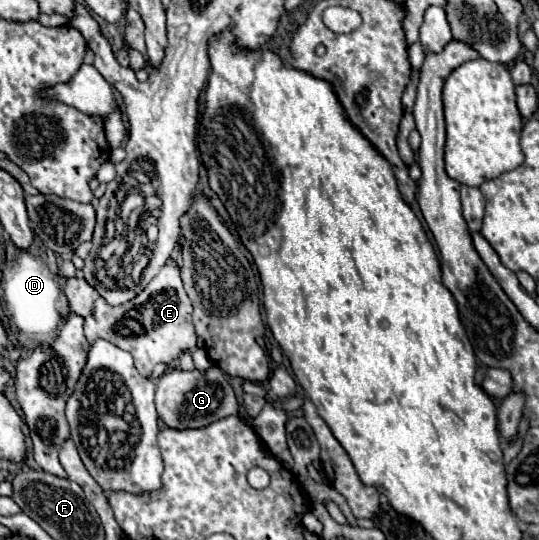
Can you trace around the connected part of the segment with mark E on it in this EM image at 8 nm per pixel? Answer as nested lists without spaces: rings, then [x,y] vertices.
[[[166,263],[160,273],[146,285],[142,293],[122,305],[108,305],[102,297],[96,299],[92,315],[86,317],[84,333],[90,343],[106,339],[134,357],[136,369],[150,377],[156,363],[172,363],[182,351],[196,351],[196,333],[192,325],[192,303],[184,291],[180,269],[176,263]]]

